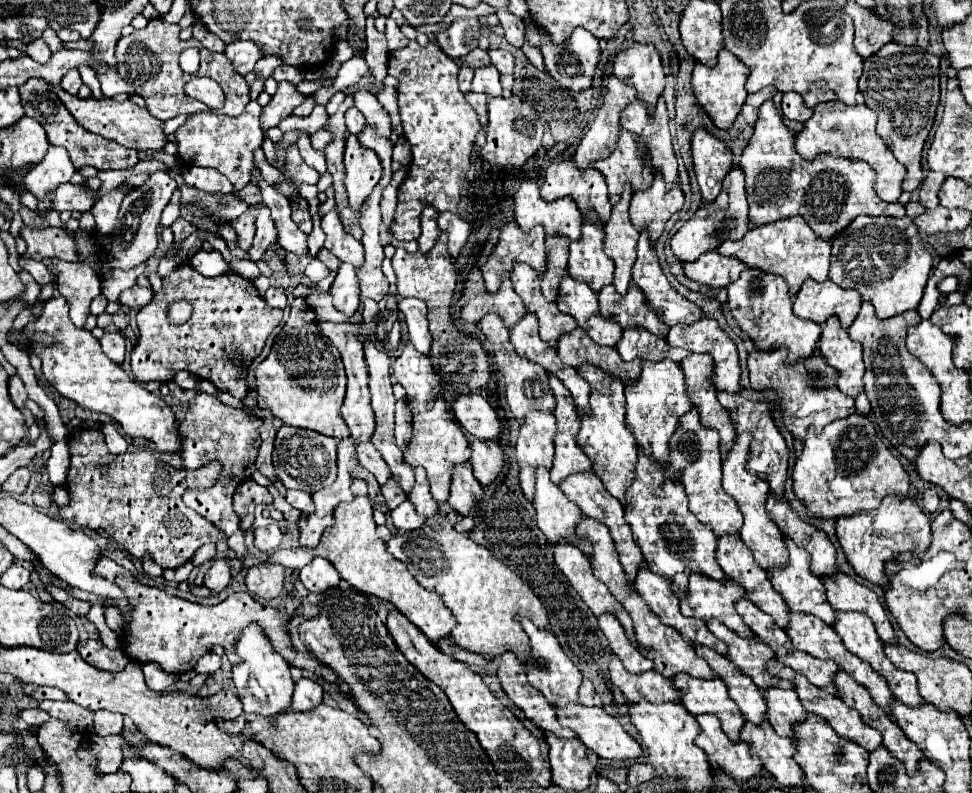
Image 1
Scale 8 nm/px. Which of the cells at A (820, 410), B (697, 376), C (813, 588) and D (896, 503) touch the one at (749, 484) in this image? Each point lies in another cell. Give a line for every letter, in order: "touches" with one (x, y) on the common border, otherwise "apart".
A: apart
B: touches (730, 447)
C: touches (787, 557)
D: apart

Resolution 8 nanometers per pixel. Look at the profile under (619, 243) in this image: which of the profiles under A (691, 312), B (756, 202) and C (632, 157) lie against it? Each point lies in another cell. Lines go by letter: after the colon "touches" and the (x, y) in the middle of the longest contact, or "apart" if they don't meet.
A: touches (635, 258)
B: apart
C: touches (622, 191)

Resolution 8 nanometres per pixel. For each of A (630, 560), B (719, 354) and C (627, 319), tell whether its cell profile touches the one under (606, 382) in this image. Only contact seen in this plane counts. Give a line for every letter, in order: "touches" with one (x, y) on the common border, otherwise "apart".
A: touches (606, 489)
B: apart
C: apart

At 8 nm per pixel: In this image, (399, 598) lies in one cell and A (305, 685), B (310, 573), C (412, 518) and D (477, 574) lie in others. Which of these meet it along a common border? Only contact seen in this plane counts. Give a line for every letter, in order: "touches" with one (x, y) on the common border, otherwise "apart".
A: apart
B: touches (331, 565)
C: apart
D: touches (423, 586)

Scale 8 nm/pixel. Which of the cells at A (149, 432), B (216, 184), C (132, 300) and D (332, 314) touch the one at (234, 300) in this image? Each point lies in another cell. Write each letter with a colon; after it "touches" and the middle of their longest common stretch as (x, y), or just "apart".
A: touches (134, 379)
B: apart
C: touches (148, 303)
D: apart

